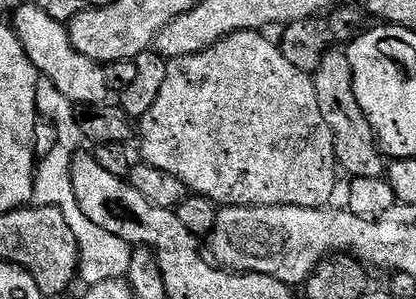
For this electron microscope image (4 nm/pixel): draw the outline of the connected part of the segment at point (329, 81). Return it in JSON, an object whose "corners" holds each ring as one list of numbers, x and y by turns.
{"corners":[[341,49,327,50,312,76,319,109,323,112,323,118,327,120,331,137,335,141,338,168,344,174,346,171,353,179,382,178,387,171,387,159,377,144,367,113,363,113,363,105,359,105,359,97,355,97,355,81,348,54]]}

